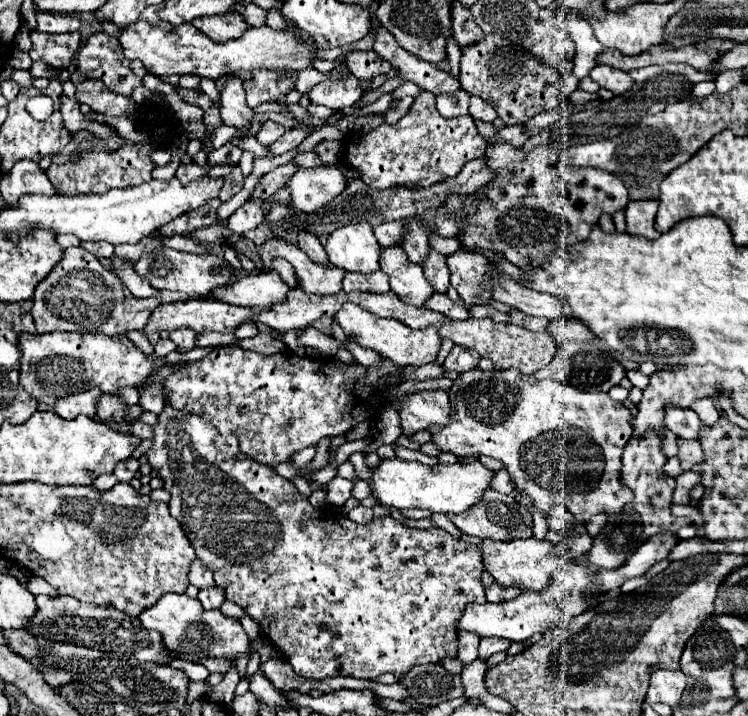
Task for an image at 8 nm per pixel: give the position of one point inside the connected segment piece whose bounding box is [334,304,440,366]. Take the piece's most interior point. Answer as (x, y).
(390, 338)

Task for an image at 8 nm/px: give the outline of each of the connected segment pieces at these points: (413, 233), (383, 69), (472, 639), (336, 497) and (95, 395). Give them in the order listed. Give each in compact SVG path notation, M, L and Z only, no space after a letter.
M420 216L408 220L410 224L410 232L406 236L406 242L402 244L402 248L408 254L408 260L414 264L424 264L424 260L428 258L430 252L430 244L428 244L428 230L422 224Z
M368 50L368 52L350 52L346 58L344 58L344 64L348 66L348 70L356 76L356 78L366 78L366 80L372 80L374 76L378 74L388 74L390 72L390 64L380 58L374 50Z
M460 632L458 634L458 656L456 658L462 664L470 664L472 660L476 660L478 658L478 642L480 642L480 636Z
M334 478L330 484L328 484L328 504L332 506L342 506L348 498L350 498L350 490L352 490L352 482L350 480L344 480L344 478Z
M90 388L86 392L80 394L70 394L62 400L56 402L54 412L66 420L72 420L76 416L88 416L88 418L96 418L96 408L98 408L98 400L100 400L102 392L100 388Z

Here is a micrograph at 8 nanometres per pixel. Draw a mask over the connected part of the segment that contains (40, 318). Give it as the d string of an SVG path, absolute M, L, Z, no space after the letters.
M66 248L60 264L52 268L52 272L36 286L34 290L34 306L32 318L36 330L46 334L54 330L70 330L70 332L102 332L108 336L124 334L128 330L142 330L152 314L152 310L164 302L192 300L196 296L160 290L152 298L138 300L130 294L130 290L120 282L120 278L108 270L104 270L94 254L84 248Z

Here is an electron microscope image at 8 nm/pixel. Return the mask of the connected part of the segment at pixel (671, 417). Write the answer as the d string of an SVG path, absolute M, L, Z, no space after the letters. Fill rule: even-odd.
M668 406L666 408L666 418L664 424L668 430L672 430L676 436L684 440L698 440L700 438L700 428L702 420L696 416L694 410L690 408L678 408L678 406ZM688 414L692 414L688 418Z

